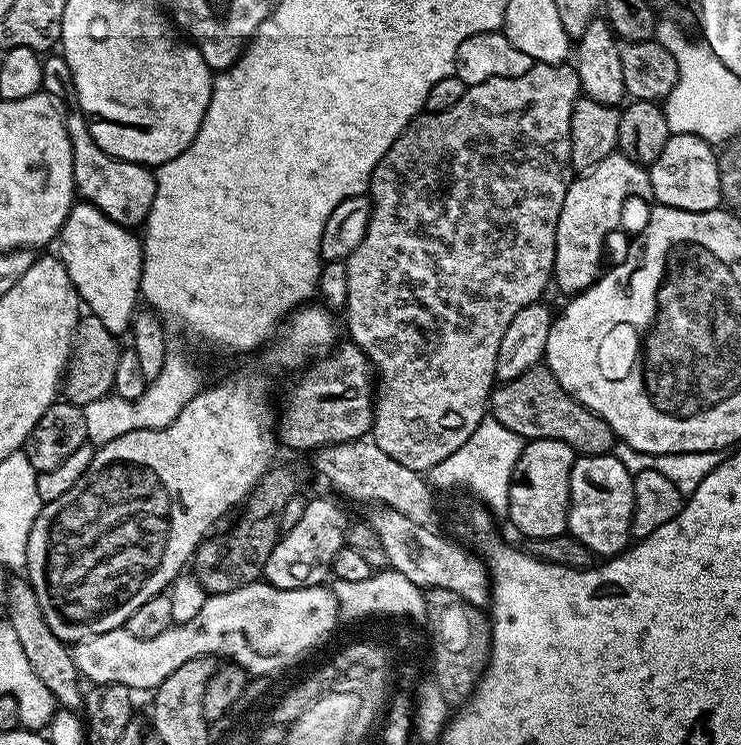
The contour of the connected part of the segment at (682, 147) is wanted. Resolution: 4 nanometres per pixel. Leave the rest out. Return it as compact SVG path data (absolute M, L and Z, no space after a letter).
M690 134L669 135L662 154L648 168L652 200L678 210L709 212L722 204L720 161L713 145Z

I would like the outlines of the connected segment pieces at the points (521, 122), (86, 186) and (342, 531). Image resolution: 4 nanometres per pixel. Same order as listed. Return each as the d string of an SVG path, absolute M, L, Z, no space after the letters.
M568 62L562 64L533 63L532 68L526 70L526 74L521 76L490 78L486 82L467 85L462 98L458 98L458 102L454 102L454 106L450 106L450 110L442 110L441 112L425 111L417 116L415 120L411 120L406 126L406 130L402 130L402 134L398 134L394 146L390 146L390 150L386 150L382 162L378 162L378 166L372 171L372 181L368 183L367 191L367 195L372 201L372 213L366 226L366 234L362 238L362 242L358 242L358 250L354 250L354 254L350 254L344 264L344 269L346 270L346 302L342 312L343 315L348 315L348 332L352 335L349 336L351 343L357 344L363 350L374 369L376 379L374 384L374 403L376 409L372 419L370 438L376 443L378 450L383 450L385 454L390 454L390 458L394 458L394 462L402 462L402 466L410 466L410 470L426 474L431 468L438 466L438 462L442 462L445 458L450 458L450 454L454 454L454 450L458 450L458 446L462 446L462 442L466 442L466 438L470 438L470 434L474 434L474 430L478 430L478 426L485 423L486 413L490 408L492 389L497 383L496 359L498 358L498 346L502 346L502 334L506 334L506 326L510 326L510 322L514 318L514 314L518 314L518 310L537 303L543 297L540 295L547 290L548 284L550 288L550 281L553 279L554 254L556 253L558 218L562 214L562 202L566 202L568 185L574 179L574 169L570 158L570 114L574 110L574 102L580 99L581 95L580 79L575 67Z
M79 110L70 111L65 115L64 124L68 127L68 137L72 147L74 162L75 195L81 201L93 204L106 218L118 222L124 228L135 229L143 225L150 214L150 206L156 193L156 177L151 167L126 162L106 154L88 129L88 118Z
M324 496L317 500L309 499L306 510L302 510L302 518L298 518L297 524L287 528L276 541L274 550L270 550L263 579L275 588L286 590L324 584L329 579L338 550L345 547L349 523L350 517L344 513L344 508L338 501L327 500Z

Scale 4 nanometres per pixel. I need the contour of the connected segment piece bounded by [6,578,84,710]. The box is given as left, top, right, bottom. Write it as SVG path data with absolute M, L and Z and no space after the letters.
M27 579L12 580L8 584L8 613L6 619L12 624L18 634L19 644L27 661L34 668L34 673L42 680L43 685L48 687L57 705L64 710L76 710L84 703L82 677L76 668L69 645L60 640L50 626L46 626L46 618L42 614L42 606L38 606L36 592L32 589Z

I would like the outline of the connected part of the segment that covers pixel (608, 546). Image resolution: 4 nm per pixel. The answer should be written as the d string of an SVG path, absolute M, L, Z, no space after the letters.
M615 454L606 456L581 456L577 455L570 470L570 498L568 499L568 532L582 546L592 551L593 557L611 558L619 556L630 544L632 531L632 511L634 510L634 486L632 485L633 473L618 462Z

